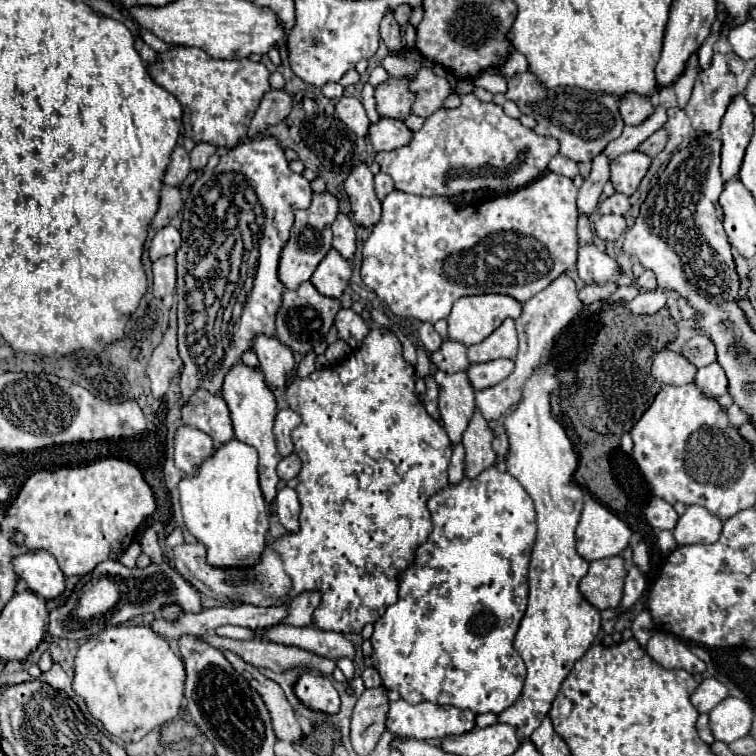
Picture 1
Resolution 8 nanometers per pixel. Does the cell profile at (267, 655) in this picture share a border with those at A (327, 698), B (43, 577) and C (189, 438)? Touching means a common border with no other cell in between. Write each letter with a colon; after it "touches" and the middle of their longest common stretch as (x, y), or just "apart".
A: touches (317, 672)
B: apart
C: apart

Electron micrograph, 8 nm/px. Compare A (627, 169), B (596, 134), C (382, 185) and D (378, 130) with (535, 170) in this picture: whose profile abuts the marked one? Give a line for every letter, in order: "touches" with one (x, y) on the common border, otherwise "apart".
A: apart
B: touches (549, 136)
C: touches (390, 176)
D: touches (398, 147)

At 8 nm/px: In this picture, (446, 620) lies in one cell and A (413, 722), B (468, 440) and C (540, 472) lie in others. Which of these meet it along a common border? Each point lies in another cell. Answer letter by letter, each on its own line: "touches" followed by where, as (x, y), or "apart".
A: touches (440, 704)
B: touches (479, 472)
C: touches (528, 589)

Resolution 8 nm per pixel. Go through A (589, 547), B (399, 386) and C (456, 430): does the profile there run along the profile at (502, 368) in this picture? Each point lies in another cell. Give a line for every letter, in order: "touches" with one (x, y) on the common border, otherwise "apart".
A: apart
B: apart
C: touches (469, 380)

